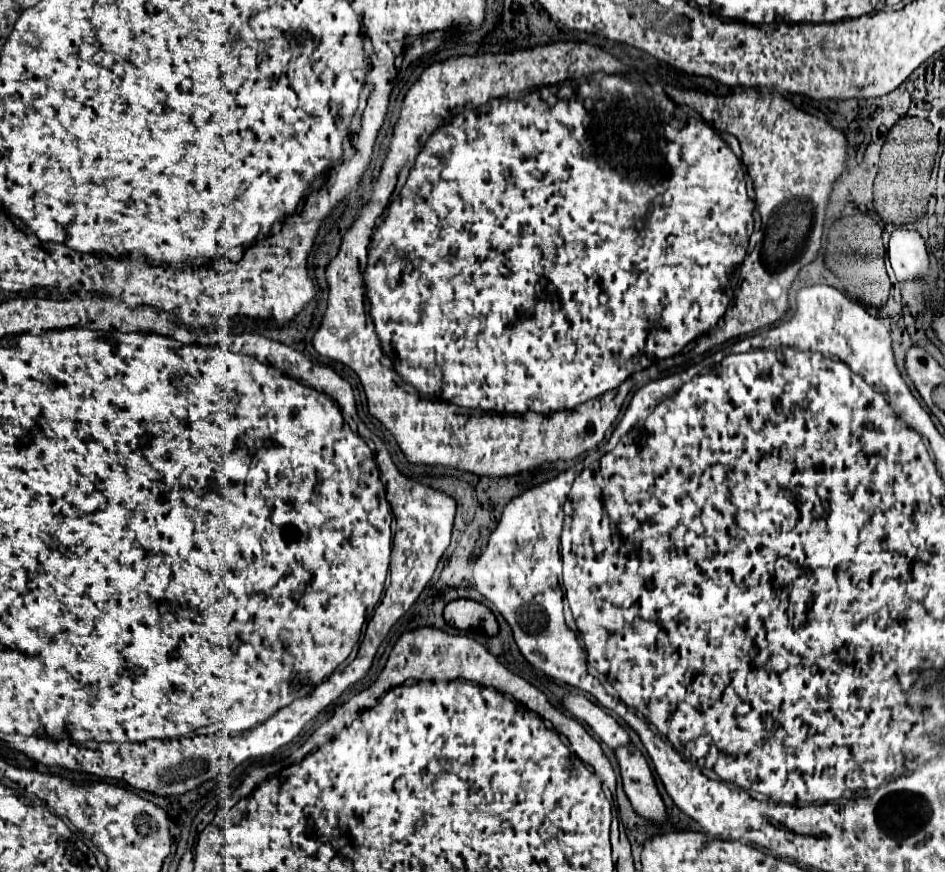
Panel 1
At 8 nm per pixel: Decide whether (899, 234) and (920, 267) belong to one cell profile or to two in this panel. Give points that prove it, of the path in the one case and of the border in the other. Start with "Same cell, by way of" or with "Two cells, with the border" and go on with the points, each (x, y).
Same cell, by way of (904, 251)

